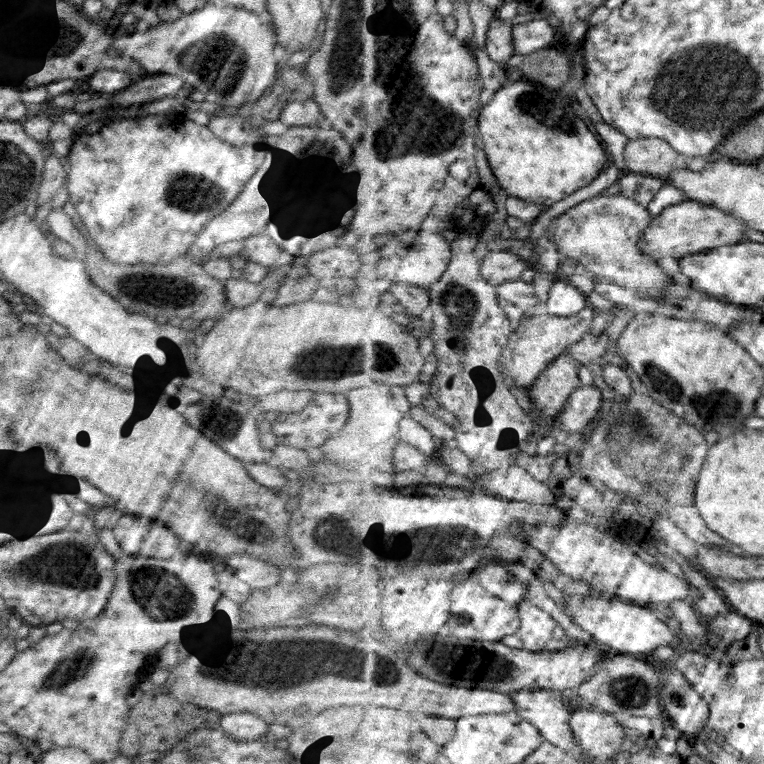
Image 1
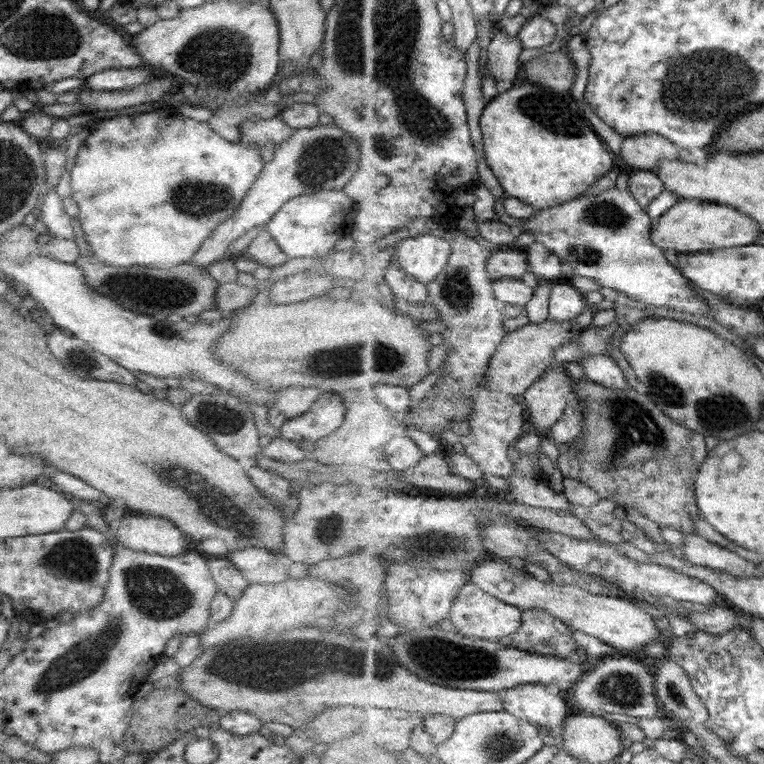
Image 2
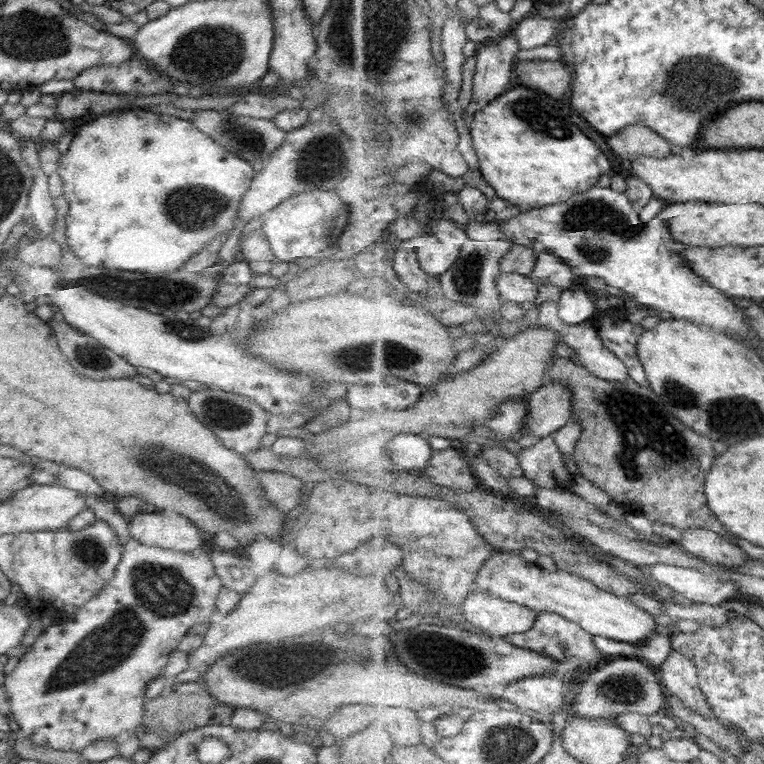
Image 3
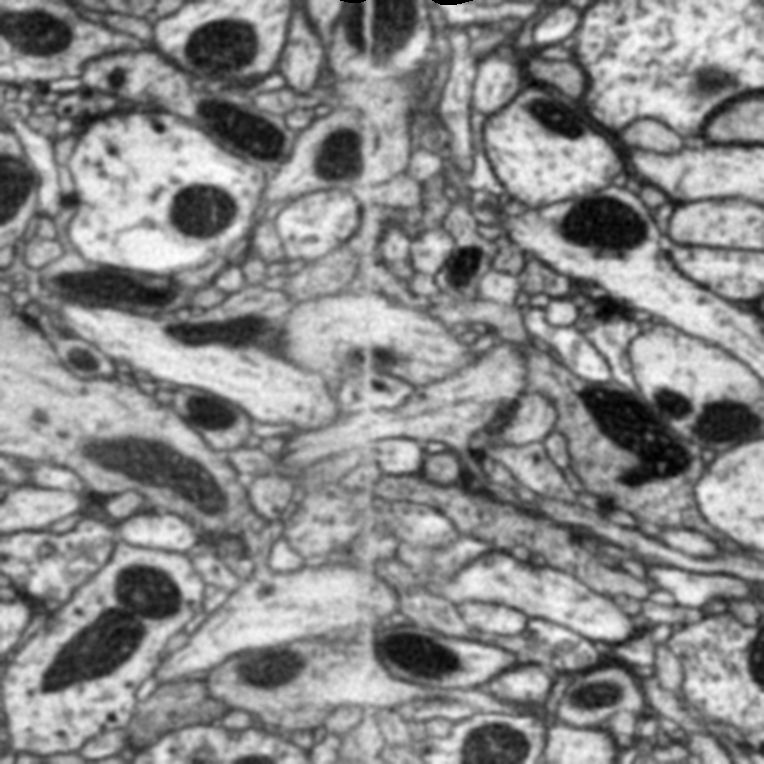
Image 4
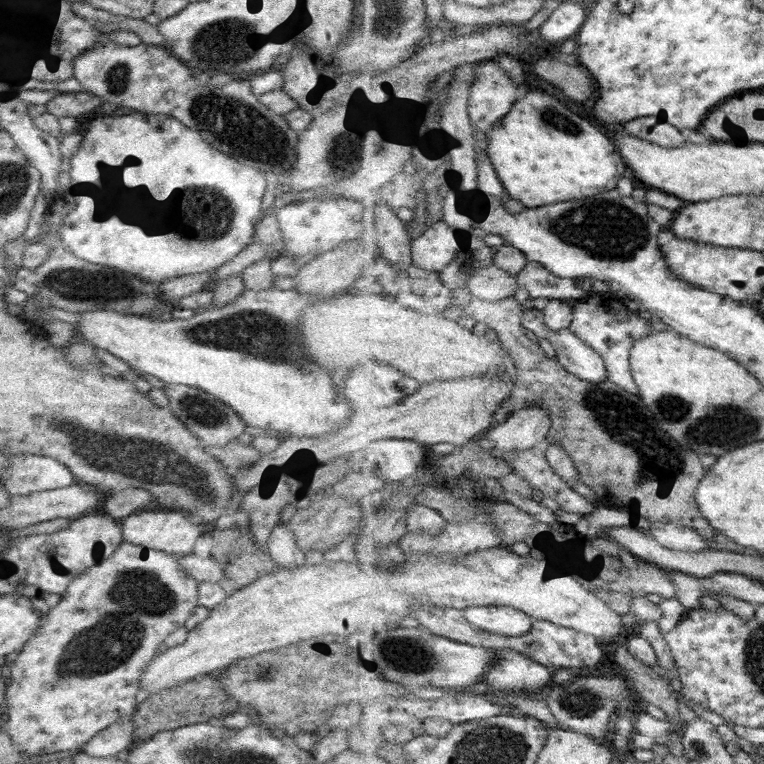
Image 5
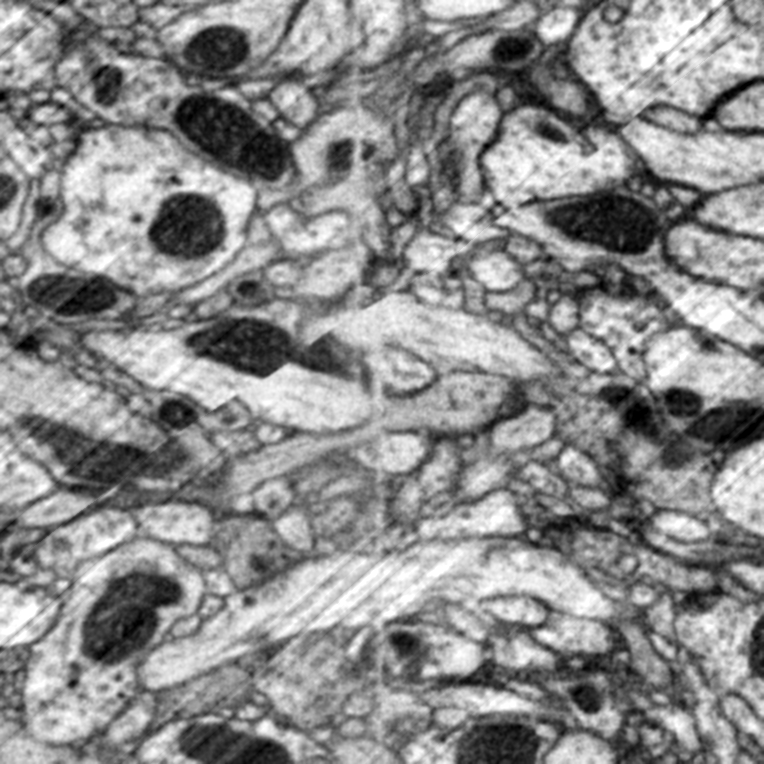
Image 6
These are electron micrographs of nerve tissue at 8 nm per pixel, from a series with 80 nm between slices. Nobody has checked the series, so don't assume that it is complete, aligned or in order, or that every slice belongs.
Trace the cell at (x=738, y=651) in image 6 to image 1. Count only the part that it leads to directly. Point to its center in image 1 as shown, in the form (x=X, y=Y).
(x=749, y=703)

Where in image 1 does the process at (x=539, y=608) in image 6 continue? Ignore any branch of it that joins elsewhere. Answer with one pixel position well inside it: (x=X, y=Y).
(x=475, y=615)

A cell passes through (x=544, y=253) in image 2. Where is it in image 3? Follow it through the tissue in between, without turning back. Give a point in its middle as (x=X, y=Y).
(x=551, y=268)

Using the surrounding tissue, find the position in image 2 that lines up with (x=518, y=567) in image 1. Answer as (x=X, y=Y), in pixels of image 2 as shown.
(x=518, y=567)

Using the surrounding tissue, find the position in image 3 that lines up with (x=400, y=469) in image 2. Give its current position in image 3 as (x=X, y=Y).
(x=410, y=467)

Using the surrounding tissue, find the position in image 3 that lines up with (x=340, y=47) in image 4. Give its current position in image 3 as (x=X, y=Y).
(x=330, y=49)

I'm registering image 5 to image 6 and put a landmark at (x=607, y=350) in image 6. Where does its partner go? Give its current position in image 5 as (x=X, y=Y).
(x=595, y=359)

